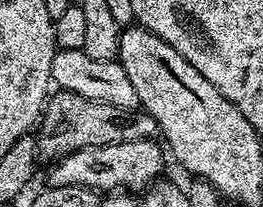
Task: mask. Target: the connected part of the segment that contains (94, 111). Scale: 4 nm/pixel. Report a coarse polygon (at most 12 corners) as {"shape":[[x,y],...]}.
{"shape":[[56,90],[37,124],[47,161],[82,147],[154,140],[130,111]]}

